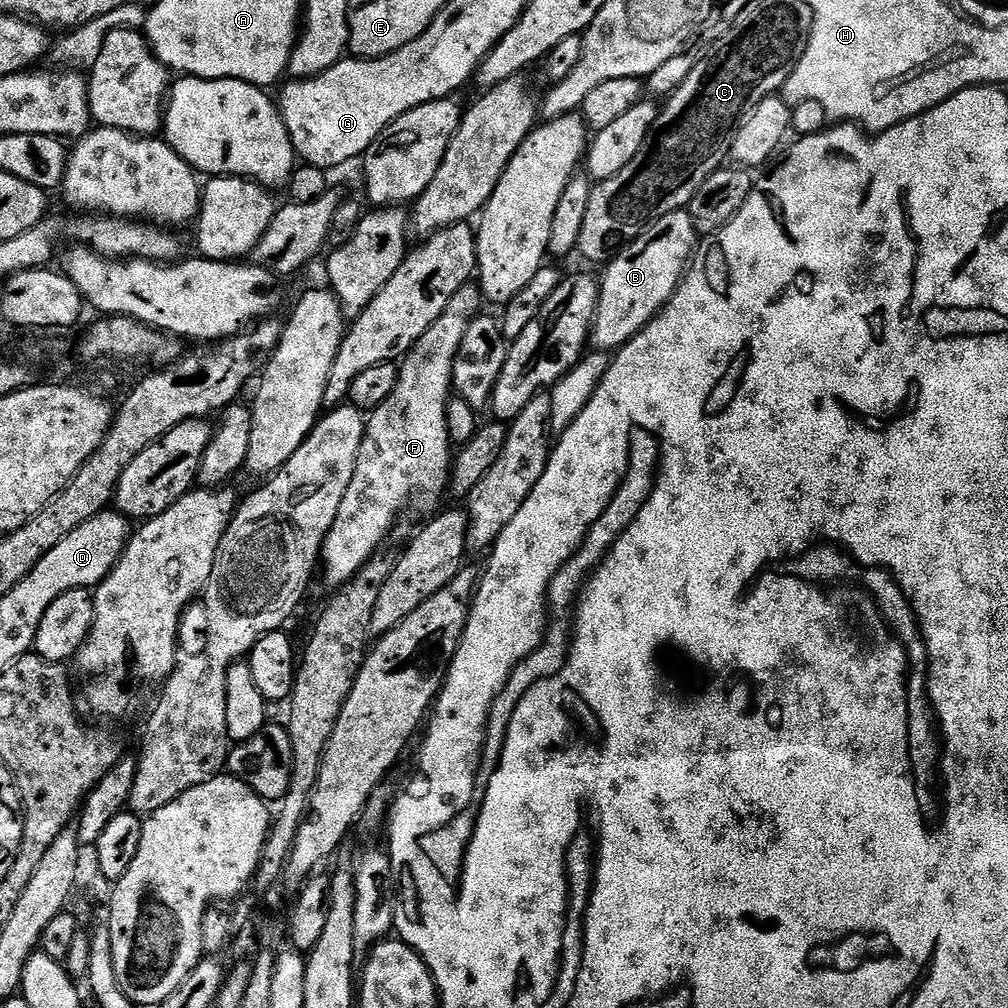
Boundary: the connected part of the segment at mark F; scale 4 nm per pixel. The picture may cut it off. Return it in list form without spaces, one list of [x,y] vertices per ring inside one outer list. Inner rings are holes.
[[[472,282],[463,284],[458,294],[450,298],[438,322],[434,322],[403,357],[398,368],[400,381],[390,398],[367,417],[354,478],[350,478],[350,486],[346,486],[342,506],[338,506],[338,518],[334,518],[334,526],[324,539],[322,576],[324,572],[329,589],[335,590],[350,582],[369,558],[381,551],[383,544],[380,543],[391,534],[396,519],[407,510],[408,503],[412,503],[414,511],[427,514],[441,507],[440,499],[445,499],[448,490],[448,469],[454,455],[446,426],[448,401],[454,392],[452,371],[463,335],[481,311],[480,304],[479,287]]]

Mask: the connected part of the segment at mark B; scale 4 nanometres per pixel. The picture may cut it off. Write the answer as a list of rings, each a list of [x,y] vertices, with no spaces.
[[[686,210],[658,218],[635,240],[627,241],[608,261],[604,277],[599,277],[600,297],[590,333],[591,347],[612,354],[634,339],[675,294],[697,247],[694,222],[690,222]]]

